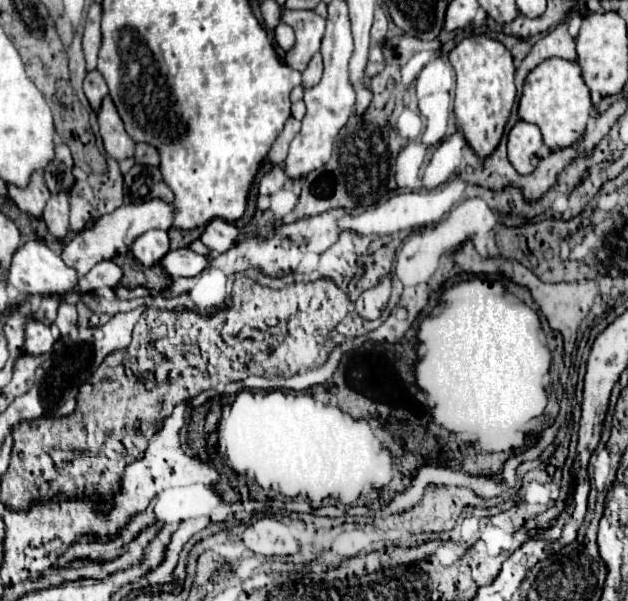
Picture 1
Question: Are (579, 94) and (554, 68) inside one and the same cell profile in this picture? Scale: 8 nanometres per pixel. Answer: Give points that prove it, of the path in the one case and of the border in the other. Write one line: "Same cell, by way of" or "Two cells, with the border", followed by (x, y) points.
Same cell, by way of (563, 84)

